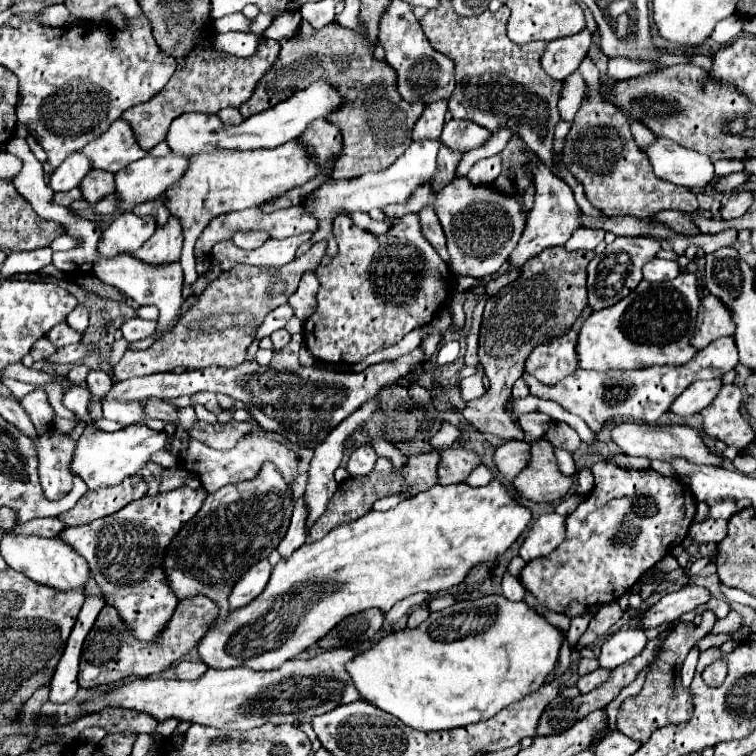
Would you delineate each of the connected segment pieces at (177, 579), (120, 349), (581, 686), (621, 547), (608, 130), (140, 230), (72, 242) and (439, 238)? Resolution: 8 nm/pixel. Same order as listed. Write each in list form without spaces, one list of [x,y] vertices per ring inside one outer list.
[[[266,461],[258,475],[254,479],[234,483],[228,487],[218,489],[216,493],[210,493],[208,499],[204,501],[202,509],[194,515],[192,521],[188,521],[182,531],[172,539],[164,563],[178,563],[176,567],[166,567],[166,575],[170,581],[170,587],[178,595],[178,599],[184,599],[188,595],[208,595],[210,599],[216,599],[220,603],[220,615],[228,615],[228,591],[232,591],[236,579],[248,571],[252,563],[258,559],[268,557],[268,553],[278,547],[280,539],[286,535],[288,523],[292,515],[292,489],[284,481],[282,473],[276,469],[274,463]]]
[[[124,338],[115,341],[112,347],[111,356],[109,358],[109,364],[111,366],[115,366],[120,361],[127,348],[128,342]]]
[[[596,669],[596,671],[580,677],[578,683],[576,683],[576,687],[578,687],[578,691],[580,691],[582,695],[584,695],[584,693],[590,693],[596,685],[604,683],[604,679],[608,679],[608,675],[610,675],[610,671],[600,671],[600,669]]]
[[[614,461],[596,463],[592,473],[596,479],[592,493],[566,517],[566,539],[550,555],[526,563],[520,577],[526,591],[558,613],[570,601],[586,607],[618,601],[642,573],[684,541],[684,517],[688,535],[696,515],[696,499],[680,479],[664,477],[654,469],[622,469]]]
[[[590,57],[580,63],[578,71],[586,81],[588,99],[582,101],[566,135],[562,163],[578,179],[578,183],[582,183],[586,199],[604,215],[654,217],[658,211],[664,209],[686,213],[698,211],[698,201],[692,191],[676,187],[654,175],[648,157],[636,145],[630,133],[630,123],[626,115],[618,107],[612,107],[612,103],[604,103],[604,99],[596,95],[596,83],[600,83],[600,73]]]
[[[116,215],[114,221],[102,231],[98,253],[112,259],[122,253],[136,253],[154,233],[152,219],[138,219],[138,215]]]
[[[67,234],[61,235],[60,237],[56,238],[50,245],[50,248],[54,252],[59,251],[66,251],[73,247],[75,247],[78,244],[78,241],[74,238],[70,237]]]
[[[424,207],[424,209],[420,209],[420,227],[422,227],[422,233],[426,235],[426,239],[428,239],[428,243],[432,245],[432,247],[436,247],[436,253],[444,259],[444,261],[448,261],[448,251],[446,251],[446,237],[444,237],[444,231],[442,231],[442,225],[440,225],[440,221],[438,217],[436,217],[436,213],[434,213],[434,207]]]

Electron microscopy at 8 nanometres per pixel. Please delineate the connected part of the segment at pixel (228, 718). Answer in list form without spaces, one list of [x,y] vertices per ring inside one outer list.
[[[328,649],[312,659],[290,659],[272,671],[248,671],[246,667],[212,671],[196,681],[180,679],[134,679],[106,691],[94,701],[84,701],[86,713],[98,713],[106,707],[122,707],[148,713],[158,723],[178,719],[200,723],[216,729],[254,729],[264,723],[306,723],[316,715],[324,715],[342,703],[358,701],[352,679],[344,671],[344,663],[356,653],[350,649]]]

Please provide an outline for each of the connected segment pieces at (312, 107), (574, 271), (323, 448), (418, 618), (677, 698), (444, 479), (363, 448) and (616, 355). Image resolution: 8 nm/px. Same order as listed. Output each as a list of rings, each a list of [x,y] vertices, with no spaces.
[[[316,81],[306,91],[298,91],[298,95],[292,95],[290,99],[282,101],[276,107],[244,119],[240,125],[230,125],[230,129],[218,119],[218,115],[184,113],[170,125],[168,135],[166,135],[166,143],[174,153],[186,155],[186,157],[196,155],[196,153],[210,153],[216,149],[246,151],[246,149],[278,147],[278,145],[284,145],[288,141],[294,141],[312,119],[320,119],[320,117],[326,119],[328,113],[336,111],[340,105],[342,105],[342,99],[336,93],[336,89],[324,81]]]
[[[550,247],[532,257],[518,275],[516,281],[502,287],[492,299],[486,301],[480,325],[478,359],[484,373],[490,379],[490,387],[484,397],[466,403],[462,415],[480,433],[492,433],[504,441],[524,439],[524,431],[518,429],[518,421],[504,413],[504,403],[510,397],[512,383],[522,377],[524,363],[532,349],[554,337],[564,335],[586,307],[586,267],[592,261],[594,251],[562,251],[562,247]]]
[[[372,397],[368,399],[368,403],[364,403],[360,407],[360,411],[354,411],[348,419],[344,419],[344,423],[340,423],[338,427],[334,427],[330,431],[330,435],[324,439],[324,443],[320,443],[314,451],[314,459],[310,463],[310,471],[308,471],[308,485],[306,485],[306,493],[304,493],[304,499],[306,499],[306,505],[308,505],[308,525],[312,525],[326,509],[328,501],[332,499],[334,491],[336,491],[336,481],[334,481],[334,471],[340,467],[340,459],[342,459],[342,453],[344,453],[344,441],[358,429],[362,427],[374,413],[378,411],[378,397]]]
[[[422,605],[422,607],[416,607],[410,615],[408,615],[408,627],[418,627],[422,621],[426,621],[430,615],[430,609],[428,605]]]
[[[706,611],[702,615],[702,623],[700,625],[678,623],[668,633],[668,637],[664,639],[664,645],[662,645],[662,653],[660,653],[658,661],[652,665],[642,691],[636,697],[628,697],[622,703],[620,711],[618,711],[616,729],[620,733],[628,735],[630,739],[636,739],[638,743],[646,743],[646,737],[650,737],[662,725],[682,723],[682,721],[688,721],[692,717],[692,711],[694,711],[694,707],[692,707],[692,691],[682,687],[680,669],[682,669],[682,663],[684,663],[688,651],[694,647],[694,643],[698,643],[698,639],[706,637],[712,631],[714,623],[716,623],[716,615]]]
[[[454,447],[442,449],[438,461],[438,483],[440,485],[462,483],[478,465],[480,465],[480,457],[474,451],[454,449]]]
[[[360,445],[352,451],[350,461],[348,461],[348,473],[354,475],[368,475],[376,463],[378,455],[374,453],[374,449],[370,445]]]
[[[680,273],[676,279],[664,283],[642,281],[616,305],[594,311],[584,319],[576,339],[578,367],[610,371],[688,363],[696,355],[696,349],[690,347],[690,337],[696,325],[698,305],[698,281],[690,273]]]

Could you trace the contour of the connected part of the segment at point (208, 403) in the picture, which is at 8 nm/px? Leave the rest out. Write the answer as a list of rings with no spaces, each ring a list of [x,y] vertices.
[[[200,393],[200,395],[194,395],[194,397],[192,397],[192,403],[202,405],[202,407],[206,407],[208,411],[212,411],[212,413],[216,413],[216,415],[222,411],[220,405],[218,405],[218,401],[216,401],[216,395],[214,395],[214,393]]]

